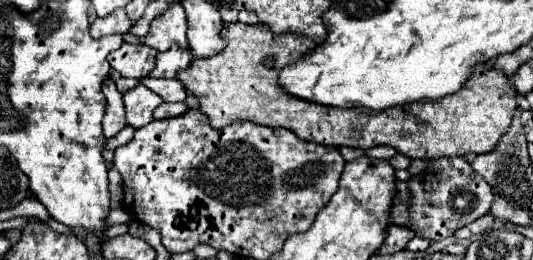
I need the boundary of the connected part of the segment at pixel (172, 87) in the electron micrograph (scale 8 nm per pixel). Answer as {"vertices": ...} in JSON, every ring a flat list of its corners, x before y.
{"vertices":[[145,77,145,79,141,79,141,83,145,87,149,87,151,91,155,91,157,95,161,95,165,101,185,101,185,97,187,97,187,91,185,91,185,87,179,79,151,79,151,77]]}

